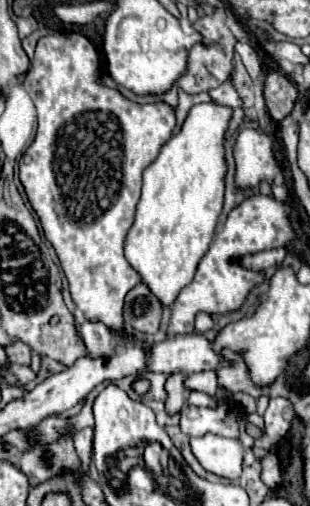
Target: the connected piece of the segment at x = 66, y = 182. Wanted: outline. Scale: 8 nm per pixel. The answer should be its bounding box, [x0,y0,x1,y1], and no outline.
[18,32,176,330]

